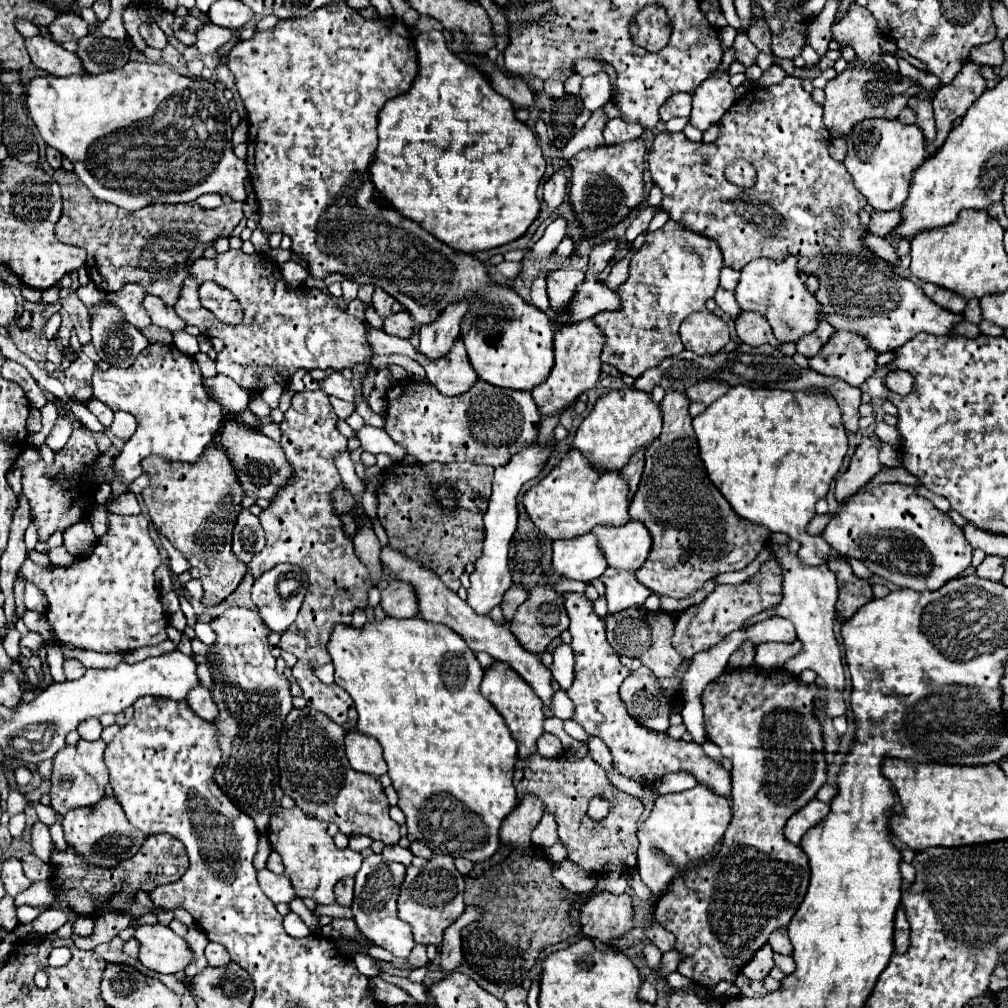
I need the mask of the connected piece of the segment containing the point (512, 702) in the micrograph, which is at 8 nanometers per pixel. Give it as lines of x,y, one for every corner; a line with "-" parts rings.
496,663
490,669
486,669
480,691
490,693
488,701
504,717
506,727
510,729
514,741
518,743
518,759
526,761
536,751
536,741
544,733
546,715
544,715
544,705
540,697
528,687
528,683
524,683
524,679
520,679
520,675
516,675
516,671
512,671
512,667
504,663

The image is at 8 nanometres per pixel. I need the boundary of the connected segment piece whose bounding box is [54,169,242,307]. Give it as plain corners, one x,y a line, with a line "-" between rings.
56,169
54,181
58,181
64,199
62,217
56,223
56,237
62,243
88,251
86,269
96,287
102,291
118,291
126,283
138,283
170,307
176,303
188,267
192,267
218,237
230,237
242,219
242,203
220,205
216,209
202,209
198,203
178,203
124,211
96,199
72,171

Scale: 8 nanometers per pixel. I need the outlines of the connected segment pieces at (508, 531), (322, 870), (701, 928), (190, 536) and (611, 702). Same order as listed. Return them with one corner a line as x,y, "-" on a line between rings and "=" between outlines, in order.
534,443
532,447
522,449
512,457
512,461
506,467
498,467
494,473
494,483
492,483
492,495
488,501
488,511
484,513
484,527
486,527
486,539
484,539
484,551
482,557
476,561
476,571
470,575
470,589
468,589
468,605
478,613
478,615
488,615
500,601
502,595
512,587
510,579
510,569
508,569
508,545
510,539
516,531
516,519
518,519
518,509
516,509
516,495
520,493
522,485
536,477
544,463
548,461
548,455
554,445
542,447
=
298,807
294,809
278,809
268,827
268,839
274,847
274,851
280,853
282,863
286,867
284,875
288,875
292,887
296,889
298,897
310,897
316,903
332,905
336,903
334,897
334,885
344,879
346,875
356,875
360,871
362,855
350,849
338,849
332,841
332,837
326,831
328,823
322,823
318,819
312,819
304,815
=
752,667
752,669
744,669
744,671
734,671
734,673
722,675
722,677
718,677
718,683
716,685
708,685
706,691
702,693
704,719
706,719
706,735
708,735
710,741
714,741
722,749
722,755
728,757
732,761
732,765
734,765
734,769
732,769
732,799
734,799
734,809
732,809
732,821
728,825
728,827
732,827
732,839
728,839
728,835
724,835
724,843
722,843
722,849
718,851
718,855
712,861
690,869
684,877
674,879
672,885
668,887
668,891
658,899
658,905
656,905
656,921
664,929
668,929
670,933
676,935
676,949
684,955
678,971
682,975
686,975
692,983
698,983
698,985
704,985
704,987
714,987
722,979
734,981
736,979
736,973
744,967
744,963
752,957
752,953
758,951
768,941
768,935
774,929
788,927
792,915
796,913
798,905
802,903
802,899
806,895
806,887
808,887
808,879
810,879
808,857
806,857
806,853
798,845
792,845
784,837
784,825
786,825
786,821
796,811
800,811
808,801
812,801
816,797
818,789
826,783
826,761
824,761
824,755
822,755
820,725
814,719
814,697
816,697
816,683
806,685
796,675
788,673
786,669
768,669
768,671
764,671
760,667
=
212,443
212,445
208,445
206,455
202,455
196,463
172,463
162,457
150,455
142,461
142,469
150,475
150,485
142,491
142,497
148,507
148,515
152,519
154,529
160,535
168,537
168,541
188,559
188,563
198,569
200,581
204,587
204,595
200,599
200,603
204,607
218,605
236,589
236,585
242,581
242,577
246,573
246,565
240,563
236,559
236,555
232,555
232,545
230,545
236,515
240,511
238,503
242,501
244,491
232,473
232,465
230,465
226,453
220,449
220,445
=
566,593
564,601
570,617
568,631
572,633
572,649
576,655
574,683
568,689
568,697
574,701
572,719
580,723
588,735
596,735
608,745
612,753
612,765
632,781
656,783
666,773
690,771
698,783
706,783
720,795
730,795
730,773
726,773
722,765
708,759
698,743
672,739
666,733
654,737
646,727
628,717
618,689
620,683
630,675
630,669
620,663
618,653
614,653
612,645
608,643
604,619
592,611
592,603
582,593

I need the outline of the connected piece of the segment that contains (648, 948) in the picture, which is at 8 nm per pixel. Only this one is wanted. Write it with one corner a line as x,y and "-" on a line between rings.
647,944
644,946
642,953
650,968
657,969
659,967
662,954
656,946
653,944

